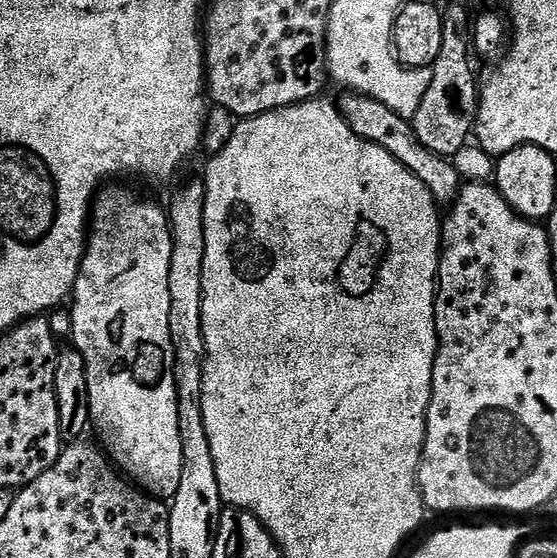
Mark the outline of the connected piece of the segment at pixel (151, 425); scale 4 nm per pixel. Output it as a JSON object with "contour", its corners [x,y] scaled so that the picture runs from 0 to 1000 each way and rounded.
{"contour":[[[192,332],[183,337],[172,348],[167,358],[167,369],[160,380],[160,419],[153,428],[153,441],[149,446],[149,466],[142,477],[142,495],[135,505],[135,518],[131,523],[131,545],[135,543],[135,552],[127,557],[127,608],[131,613],[133,627],[145,633],[145,640],[153,647],[156,656],[156,681],[160,683],[160,726],[163,728],[163,765],[167,772],[172,772],[178,778],[176,792],[181,796],[183,806],[190,810],[196,817],[201,832],[244,875],[255,876],[262,885],[287,896],[287,898],[305,898],[312,894],[314,885],[318,884],[318,869],[325,869],[325,783],[318,776],[318,690],[314,688],[314,649],[311,647],[311,618],[303,611],[303,468],[311,461],[311,432],[307,430],[307,403],[303,398],[303,385],[298,376],[293,378],[276,364],[271,357],[255,357],[242,342],[233,342],[228,335],[214,335],[221,332]]]}

